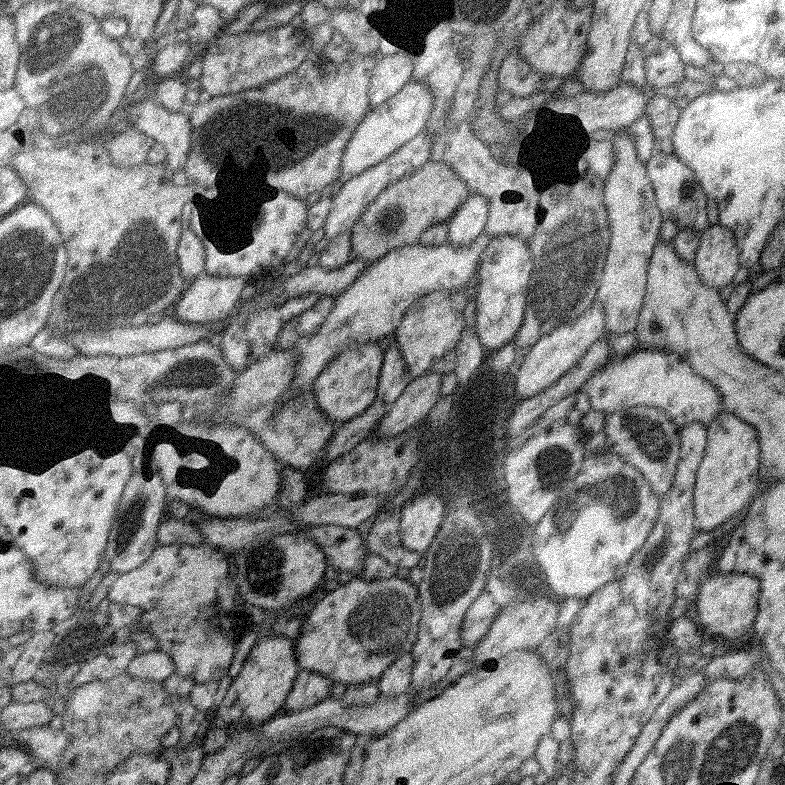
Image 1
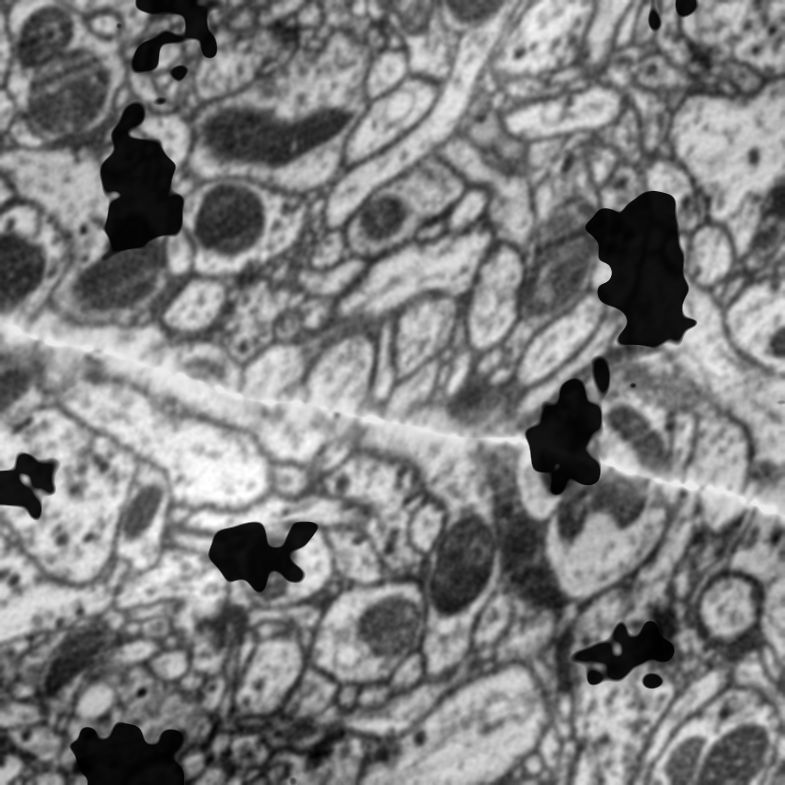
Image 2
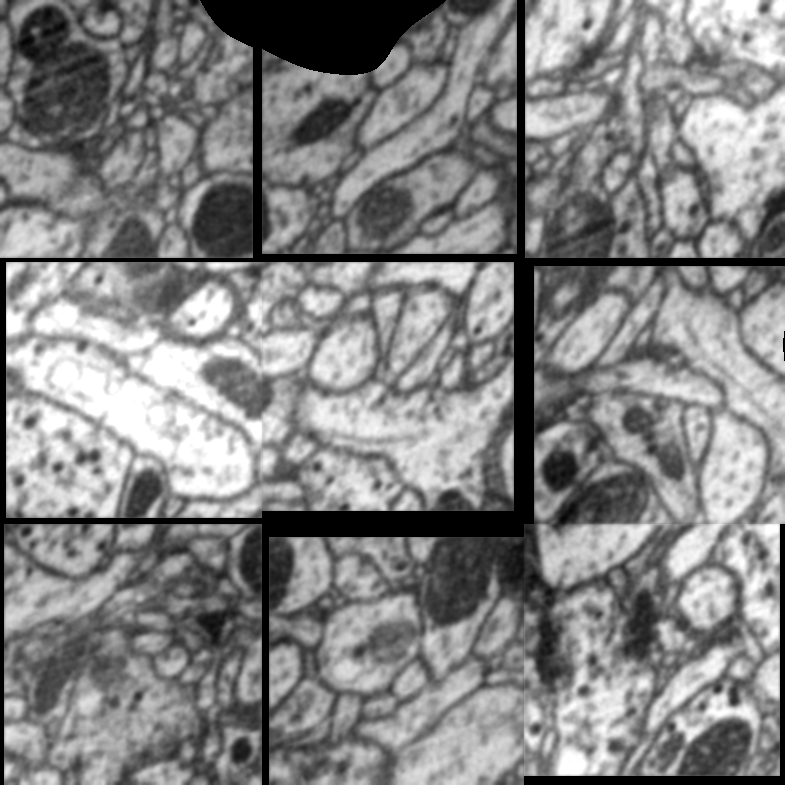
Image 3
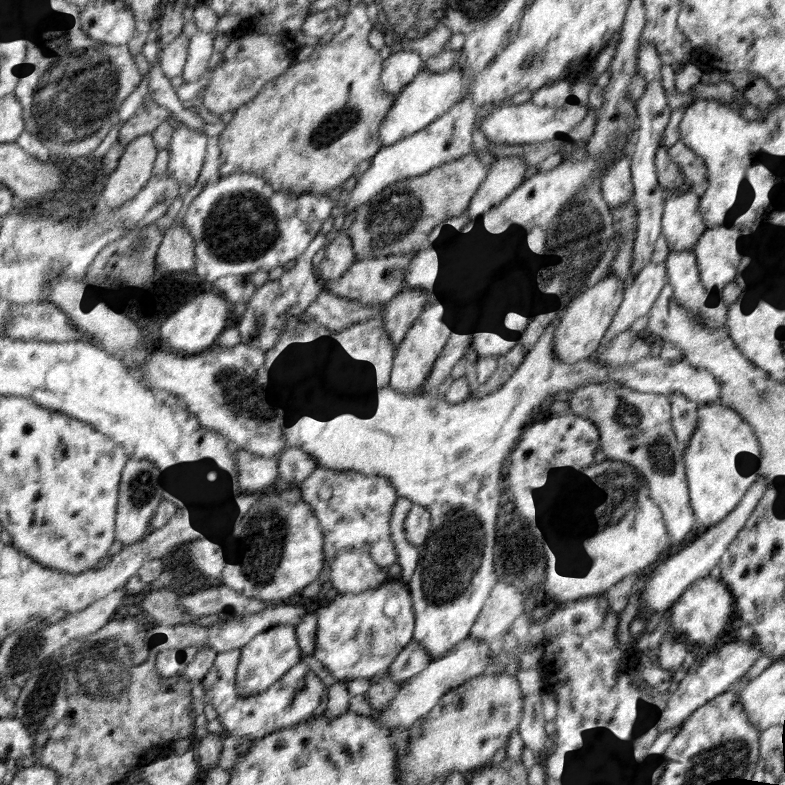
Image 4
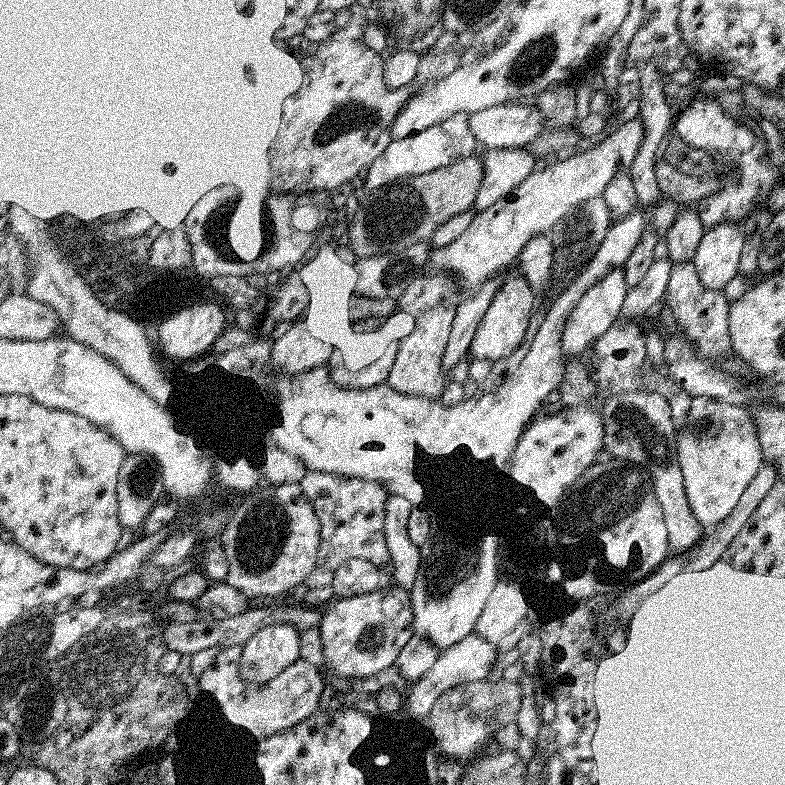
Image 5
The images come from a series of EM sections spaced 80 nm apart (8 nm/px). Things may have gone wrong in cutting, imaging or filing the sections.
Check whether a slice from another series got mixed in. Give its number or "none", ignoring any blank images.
none

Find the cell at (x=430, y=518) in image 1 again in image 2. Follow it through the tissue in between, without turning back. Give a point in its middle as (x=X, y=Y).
(x=428, y=524)

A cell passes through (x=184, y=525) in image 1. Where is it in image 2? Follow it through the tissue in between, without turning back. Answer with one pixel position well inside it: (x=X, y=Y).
(x=201, y=542)

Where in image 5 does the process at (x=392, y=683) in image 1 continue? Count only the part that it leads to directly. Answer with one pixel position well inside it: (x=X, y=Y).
(x=420, y=654)

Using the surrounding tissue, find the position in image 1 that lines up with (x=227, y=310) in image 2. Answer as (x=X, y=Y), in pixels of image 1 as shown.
(x=235, y=312)

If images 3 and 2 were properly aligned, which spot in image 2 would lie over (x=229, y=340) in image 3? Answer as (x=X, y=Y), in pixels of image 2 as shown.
(x=216, y=344)

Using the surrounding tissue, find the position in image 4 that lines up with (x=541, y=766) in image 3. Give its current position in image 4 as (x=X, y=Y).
(x=546, y=776)

